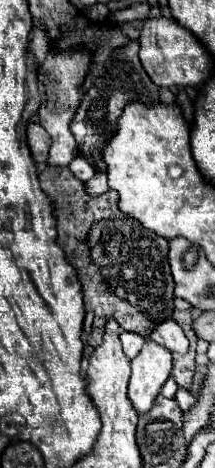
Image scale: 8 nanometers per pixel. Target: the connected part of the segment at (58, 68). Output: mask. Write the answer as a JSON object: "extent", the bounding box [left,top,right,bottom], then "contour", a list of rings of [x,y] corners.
{"extent":[39,50,89,168],"contour":[[[51,50],[43,66],[39,68],[39,92],[43,96],[39,118],[41,118],[41,126],[49,132],[53,140],[47,166],[53,166],[53,168],[69,166],[69,162],[75,156],[79,156],[77,142],[69,132],[69,122],[77,110],[77,102],[81,100],[81,90],[77,90],[77,86],[81,86],[81,74],[85,74],[85,62],[89,62],[89,54],[85,54],[85,50],[73,50],[73,52],[61,52],[61,54]]]}

